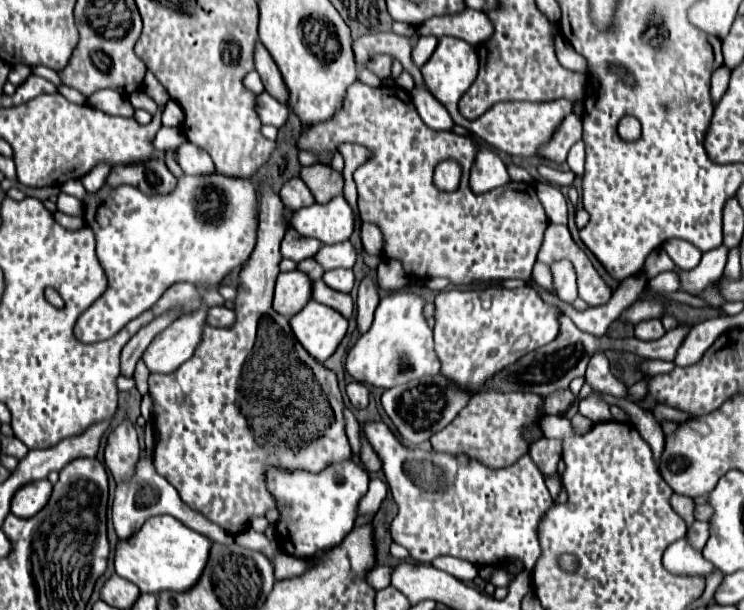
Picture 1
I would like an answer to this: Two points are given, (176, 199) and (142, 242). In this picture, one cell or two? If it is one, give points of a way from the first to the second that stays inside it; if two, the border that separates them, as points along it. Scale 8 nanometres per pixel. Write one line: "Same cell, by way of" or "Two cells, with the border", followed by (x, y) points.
Same cell, by way of (165, 222)

